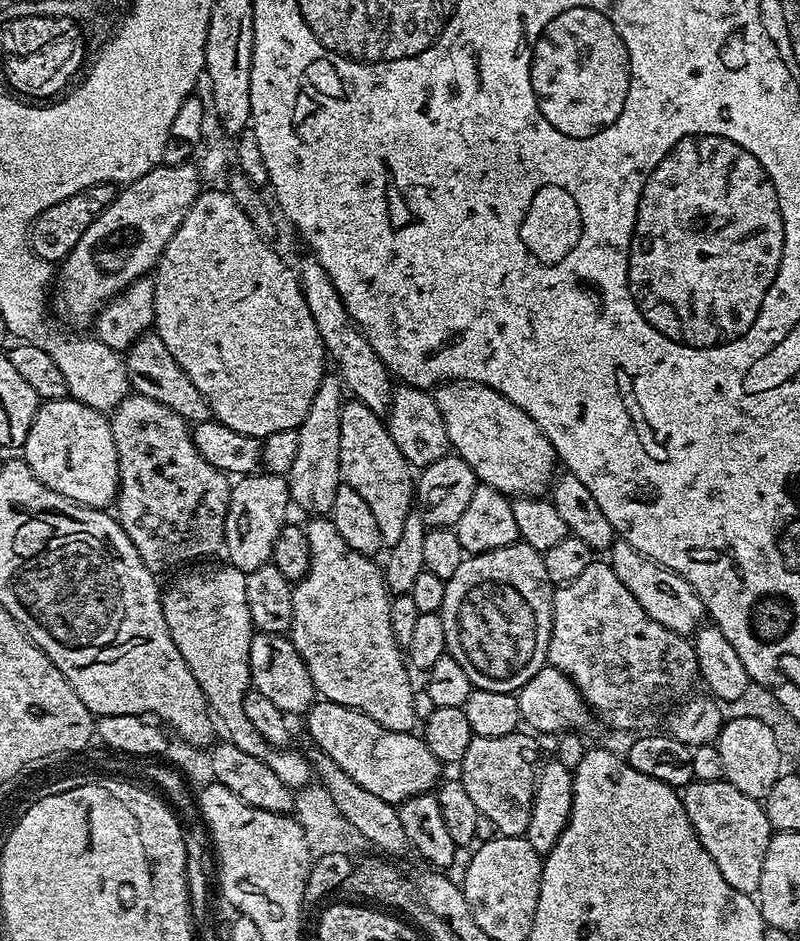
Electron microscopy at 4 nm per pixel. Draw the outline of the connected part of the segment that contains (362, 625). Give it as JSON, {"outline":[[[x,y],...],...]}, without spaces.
{"outline":[[[320,518],[317,524],[307,525],[310,550],[310,570],[306,578],[292,590],[292,627],[290,639],[298,650],[317,693],[329,704],[341,704],[366,714],[391,732],[412,732],[416,724],[416,700],[412,697],[412,680],[406,667],[406,656],[397,644],[391,629],[392,600],[368,604],[372,592],[385,587],[384,577],[373,561],[350,550],[342,542],[342,534],[331,519]]]}

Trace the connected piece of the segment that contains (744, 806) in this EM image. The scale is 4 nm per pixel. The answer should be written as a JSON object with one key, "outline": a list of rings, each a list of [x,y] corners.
{"outline":[[[715,780],[710,784],[693,782],[688,785],[682,799],[686,814],[692,812],[690,822],[696,820],[692,829],[700,828],[700,833],[696,835],[698,842],[702,842],[702,846],[708,844],[706,854],[710,854],[710,858],[716,856],[714,866],[718,866],[718,870],[724,868],[722,878],[728,876],[726,882],[732,880],[730,887],[736,884],[735,892],[759,893],[762,866],[774,835],[761,801],[742,794],[742,790],[724,780]]]}

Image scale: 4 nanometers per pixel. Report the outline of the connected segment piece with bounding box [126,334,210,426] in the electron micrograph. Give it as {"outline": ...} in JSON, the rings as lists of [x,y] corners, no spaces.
{"outline":[[[146,334],[126,352],[126,367],[128,369],[128,382],[131,391],[137,396],[145,396],[147,400],[153,400],[189,425],[209,423],[210,413],[208,403],[204,396],[196,389],[194,382],[178,366],[178,362],[166,350],[166,346],[155,334]]]}

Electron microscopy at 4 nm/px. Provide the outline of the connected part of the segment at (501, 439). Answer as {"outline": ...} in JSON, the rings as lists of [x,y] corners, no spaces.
{"outline":[[[444,384],[435,391],[434,399],[446,422],[451,449],[467,462],[479,483],[507,496],[538,498],[551,489],[558,462],[556,452],[520,407],[484,385]]]}

